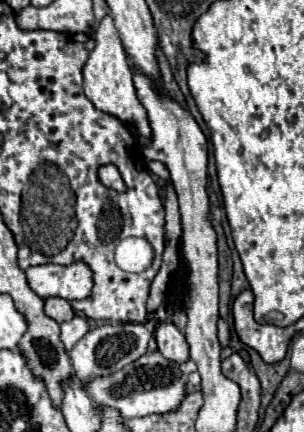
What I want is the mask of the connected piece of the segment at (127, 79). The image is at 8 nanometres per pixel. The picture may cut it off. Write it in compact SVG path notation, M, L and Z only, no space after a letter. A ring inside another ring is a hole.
M105 16L97 26L95 48L83 66L83 88L85 88L85 96L93 102L93 106L97 110L119 118L125 126L129 126L133 130L133 134L139 138L141 144L151 142L149 118L147 118L147 112L137 98L137 92L133 86L133 70L127 62L125 48L117 36L117 30L115 30L111 16Z

